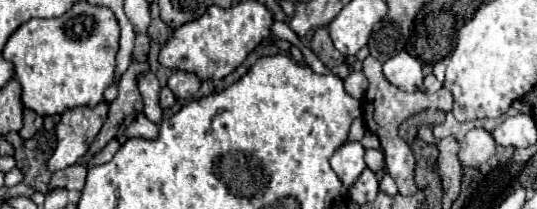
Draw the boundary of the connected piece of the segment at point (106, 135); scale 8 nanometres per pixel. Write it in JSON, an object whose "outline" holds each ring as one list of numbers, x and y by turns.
{"outline":[[148,60,144,62,132,62,128,66,128,70,124,72,120,84,118,84,118,98,110,104,110,112,108,112,108,120,102,126,98,138,90,144,90,150,82,156,82,164,88,164,88,160,98,154,118,132,118,126,122,124,124,116,134,114,134,110,142,110,142,98,138,92,138,76,146,74,150,70]]}

